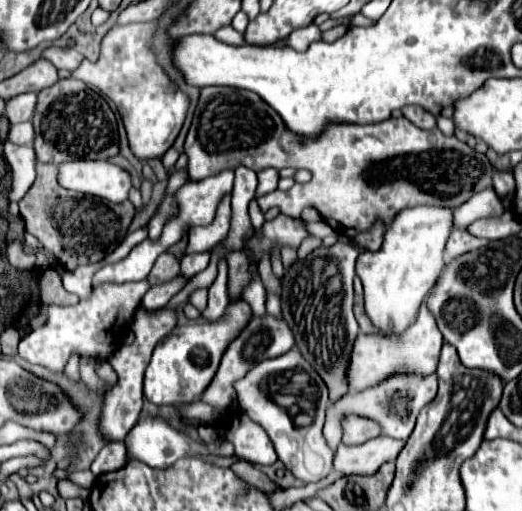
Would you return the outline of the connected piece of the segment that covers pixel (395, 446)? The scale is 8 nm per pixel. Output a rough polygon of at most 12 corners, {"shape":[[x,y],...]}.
{"shape":[[380,435],[362,445],[340,443],[334,471],[372,475],[404,441]]}

